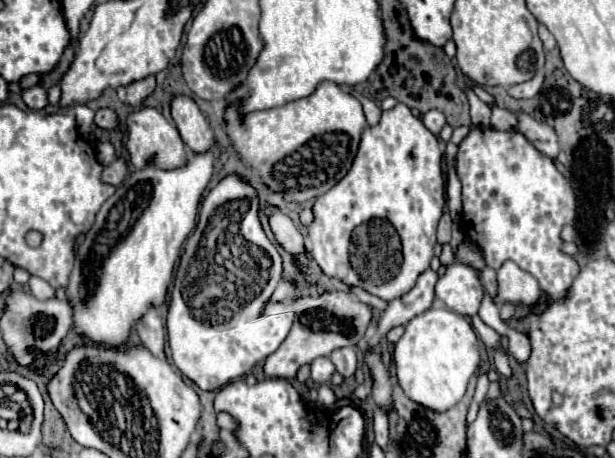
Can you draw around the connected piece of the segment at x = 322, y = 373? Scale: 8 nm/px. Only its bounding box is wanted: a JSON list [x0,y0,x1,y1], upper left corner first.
[311,357,335,385]

